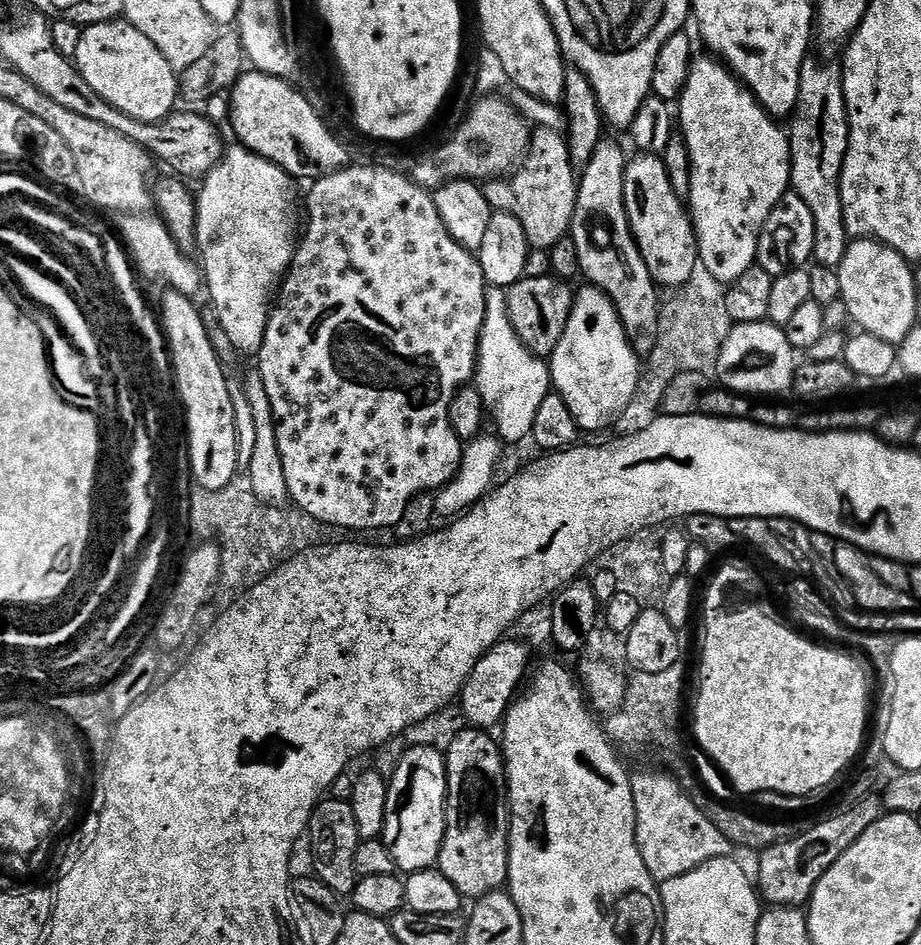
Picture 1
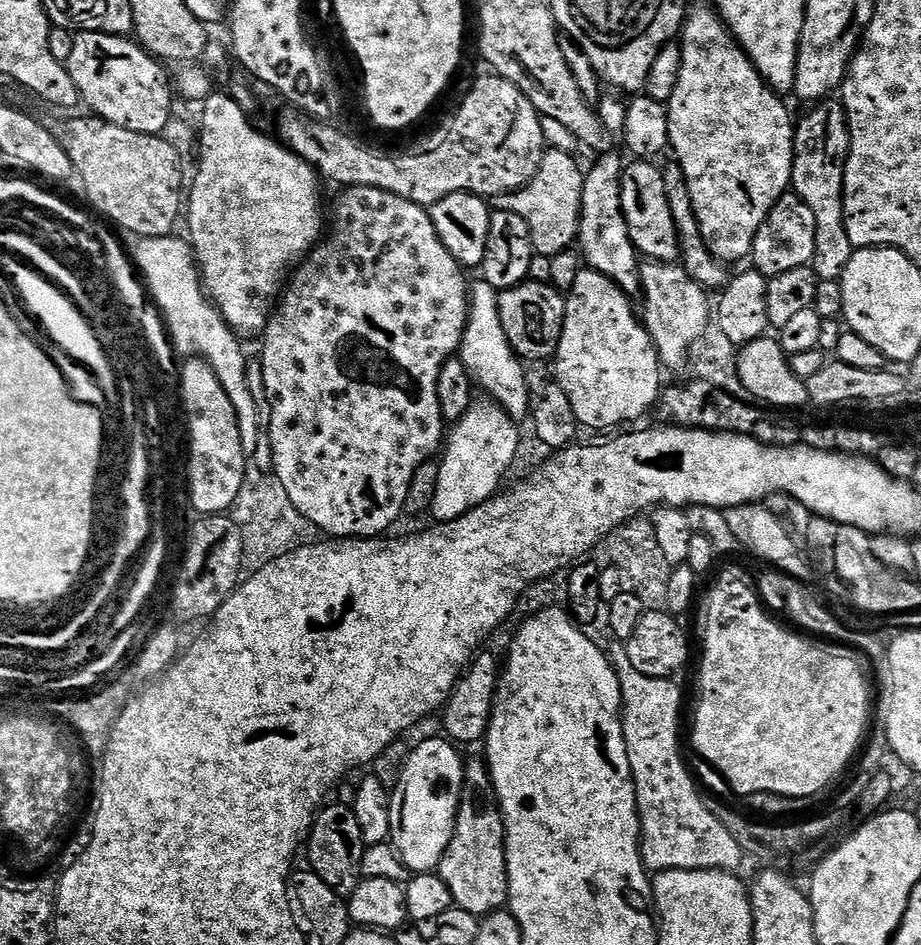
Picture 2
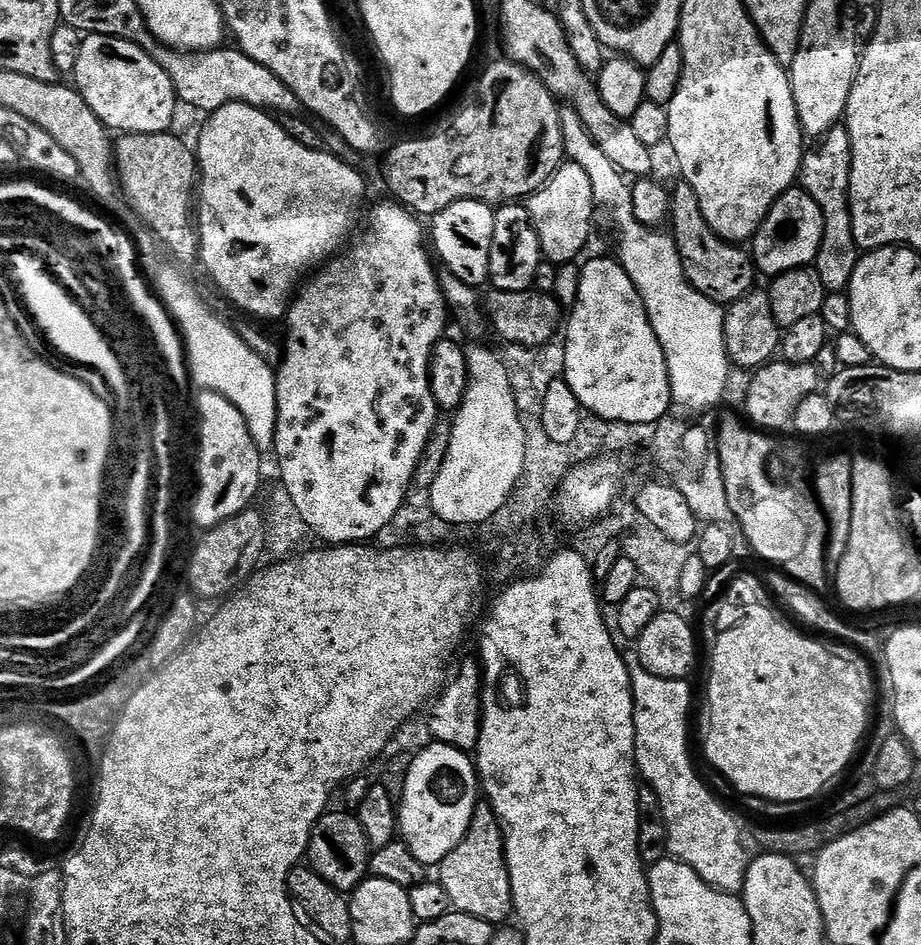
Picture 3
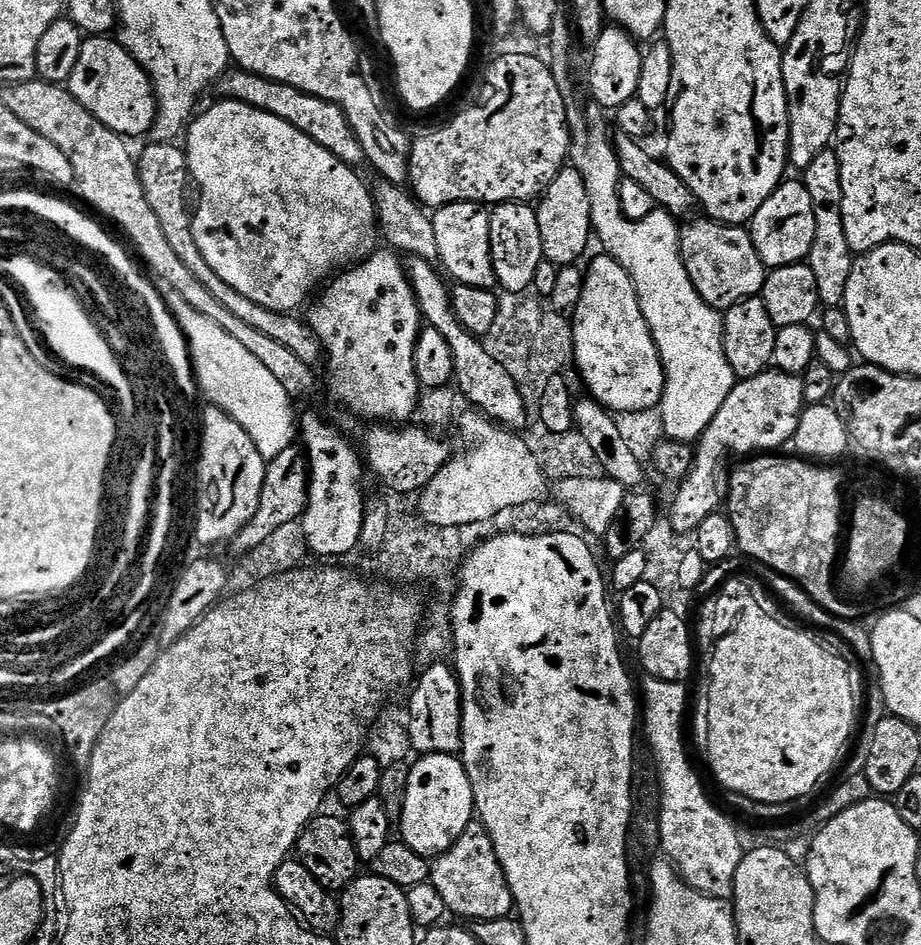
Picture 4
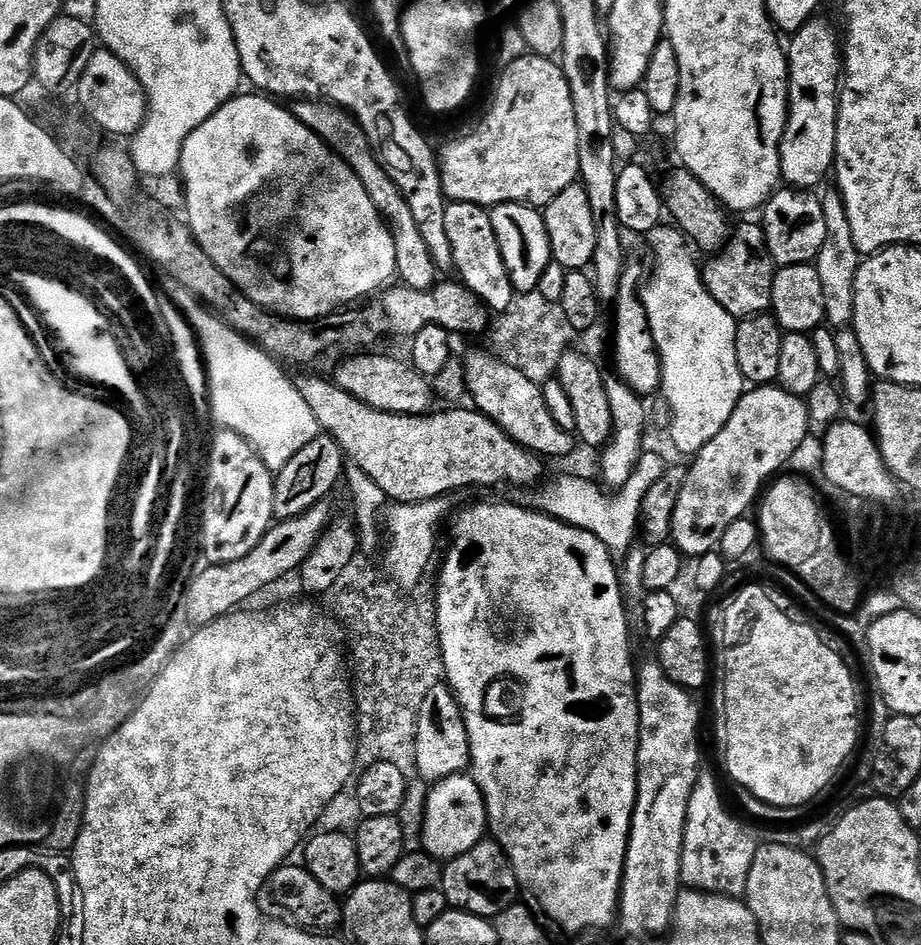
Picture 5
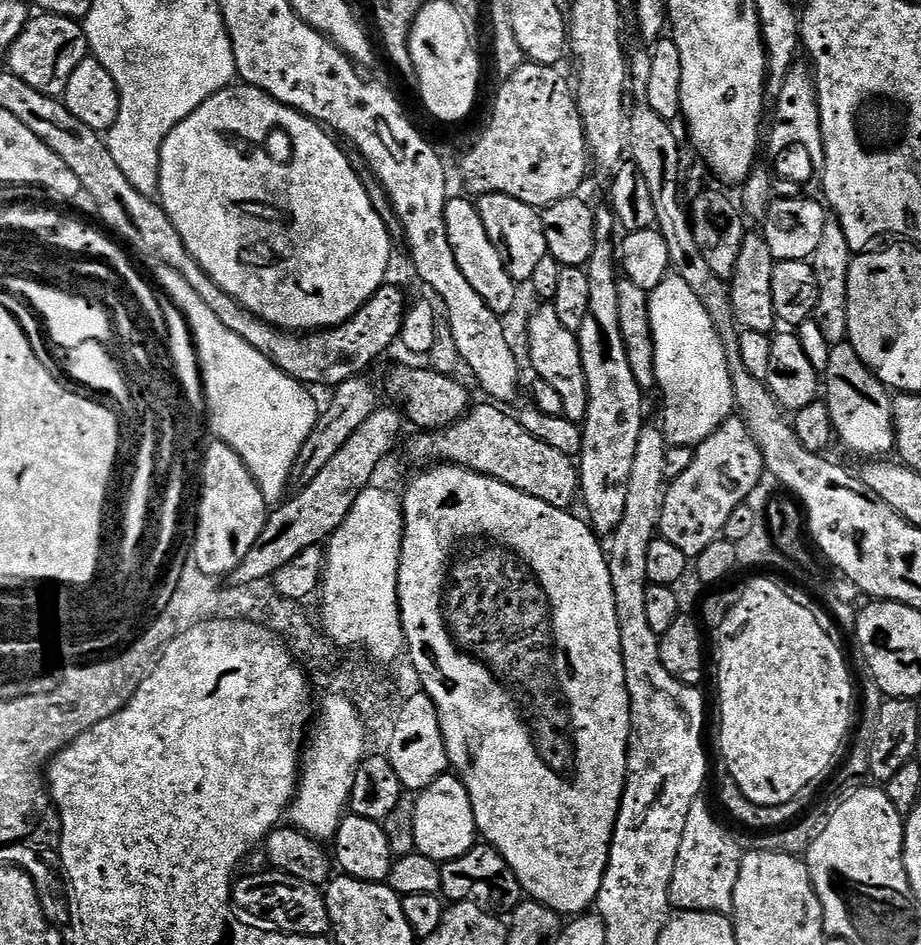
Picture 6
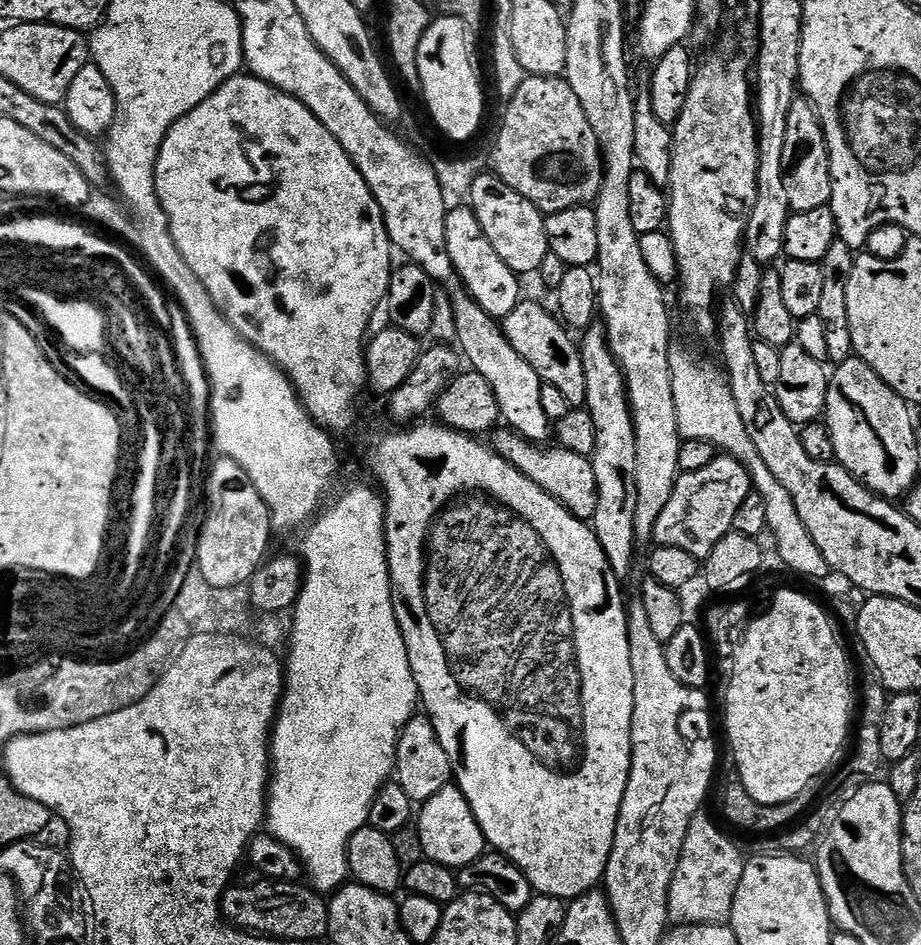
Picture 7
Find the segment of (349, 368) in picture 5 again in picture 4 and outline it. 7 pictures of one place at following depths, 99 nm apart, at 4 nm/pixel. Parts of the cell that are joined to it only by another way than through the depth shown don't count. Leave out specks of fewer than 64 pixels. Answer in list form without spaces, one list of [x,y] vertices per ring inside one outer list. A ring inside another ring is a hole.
[[[153,141],[149,145],[138,156],[144,193],[154,214],[158,214],[158,222],[162,222],[162,230],[166,234],[170,246],[174,246],[177,254],[184,259],[184,265],[191,270],[194,278],[198,278],[198,282],[202,282],[202,286],[206,286],[206,290],[210,290],[210,294],[214,294],[214,298],[218,298],[218,302],[222,302],[222,306],[226,306],[226,310],[231,310],[237,318],[242,318],[242,322],[247,322],[249,326],[255,326],[258,330],[262,330],[262,334],[274,338],[274,342],[282,342],[282,346],[287,346],[292,353],[298,354],[298,358],[302,358],[302,362],[313,366],[319,365],[319,360],[320,363],[322,360],[320,339],[312,333],[312,328],[308,323],[301,317],[299,320],[299,315],[275,312],[266,306],[258,306],[258,302],[250,302],[250,298],[240,296],[238,290],[234,290],[234,286],[226,286],[226,282],[222,282],[222,278],[218,278],[218,274],[214,274],[214,270],[210,270],[210,266],[204,261],[198,250],[196,239],[192,233],[193,213],[190,208],[188,212],[190,173],[187,151],[181,145],[178,147],[177,143],[171,141]]]

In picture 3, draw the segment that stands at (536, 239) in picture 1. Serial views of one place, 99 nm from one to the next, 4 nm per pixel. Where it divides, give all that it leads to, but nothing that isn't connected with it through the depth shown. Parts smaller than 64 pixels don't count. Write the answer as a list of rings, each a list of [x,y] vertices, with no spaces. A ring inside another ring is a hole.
[[[571,162],[561,164],[541,188],[527,197],[526,207],[538,234],[543,259],[557,266],[573,263],[588,244],[594,209],[590,178],[581,166]]]

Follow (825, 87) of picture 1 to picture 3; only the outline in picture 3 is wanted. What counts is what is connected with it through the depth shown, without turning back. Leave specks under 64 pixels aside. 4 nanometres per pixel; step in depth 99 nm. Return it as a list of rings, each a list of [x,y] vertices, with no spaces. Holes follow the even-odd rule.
[[[837,126],[832,128],[828,132],[828,135],[823,137],[817,144],[820,145],[813,152],[805,151],[803,153],[798,173],[798,184],[803,191],[810,194],[810,198],[814,198],[814,202],[824,219],[824,239],[826,246],[822,246],[816,255],[814,265],[815,278],[821,289],[827,290],[829,293],[843,293],[847,289],[850,278],[852,277],[852,271],[848,269],[848,248],[853,247],[852,218],[848,214],[848,166],[852,147],[848,141],[847,127]]]

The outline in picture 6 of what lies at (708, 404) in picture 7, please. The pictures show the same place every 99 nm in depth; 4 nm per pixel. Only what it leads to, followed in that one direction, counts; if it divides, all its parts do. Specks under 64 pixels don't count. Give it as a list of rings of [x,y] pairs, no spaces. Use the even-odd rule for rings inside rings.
[[[667,275],[661,285],[650,292],[648,297],[648,317],[650,318],[652,326],[652,344],[656,347],[656,382],[659,391],[664,391],[665,398],[672,400],[672,405],[670,405],[664,412],[664,424],[662,423],[663,431],[666,433],[667,439],[671,441],[673,445],[698,446],[704,441],[704,439],[707,438],[707,436],[712,436],[719,430],[719,428],[723,427],[729,417],[733,415],[732,410],[734,411],[737,407],[735,386],[732,385],[732,372],[729,364],[729,349],[725,347],[724,339],[720,334],[719,329],[716,328],[715,322],[712,321],[710,314],[707,312],[707,308],[703,304],[702,298],[700,298],[698,294],[691,289],[691,287],[683,280],[683,278],[680,277],[680,275]]]

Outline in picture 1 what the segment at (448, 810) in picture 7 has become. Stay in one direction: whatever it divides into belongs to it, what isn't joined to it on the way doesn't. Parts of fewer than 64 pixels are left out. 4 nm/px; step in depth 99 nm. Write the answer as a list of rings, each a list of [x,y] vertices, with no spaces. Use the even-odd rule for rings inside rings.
[[[430,745],[409,747],[402,762],[398,762],[398,770],[394,770],[388,780],[386,822],[382,839],[401,873],[411,874],[437,867],[444,841],[444,809],[448,803],[448,767],[444,764],[444,757],[445,753],[441,749]]]

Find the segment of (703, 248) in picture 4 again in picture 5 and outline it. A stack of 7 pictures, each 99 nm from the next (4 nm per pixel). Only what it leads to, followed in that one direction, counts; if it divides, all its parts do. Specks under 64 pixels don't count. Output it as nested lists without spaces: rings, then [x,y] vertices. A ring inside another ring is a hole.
[[[761,223],[736,226],[724,249],[709,260],[702,270],[704,284],[729,314],[743,320],[771,309],[776,263],[769,253]]]

